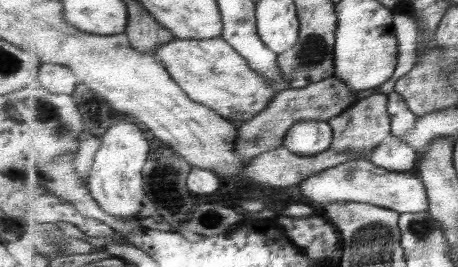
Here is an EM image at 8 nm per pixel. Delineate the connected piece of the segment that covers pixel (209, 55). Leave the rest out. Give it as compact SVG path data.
M178 37L163 45L158 57L194 101L209 105L237 124L252 121L279 95L273 81L256 71L249 59L224 37L207 40Z

